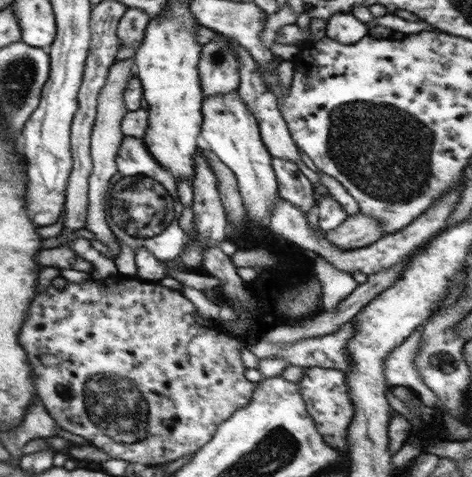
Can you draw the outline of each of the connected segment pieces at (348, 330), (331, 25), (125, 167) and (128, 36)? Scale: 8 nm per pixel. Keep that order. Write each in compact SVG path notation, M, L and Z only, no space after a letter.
M353 319L345 322L334 334L298 340L290 346L268 344L261 339L253 346L247 345L246 347L258 359L276 357L284 359L291 366L348 371L350 362L346 356L346 341L354 335Z
M339 11L326 23L326 36L342 44L354 44L369 34L366 23L358 20L351 11Z
M125 137L117 154L117 173L110 178L104 213L115 237L132 252L146 248L158 260L176 259L189 236L179 225L184 206L179 200L175 178L148 152L144 140Z
M128 8L117 26L119 46L128 46L136 51L144 40L145 30L150 21L151 18L143 10Z

